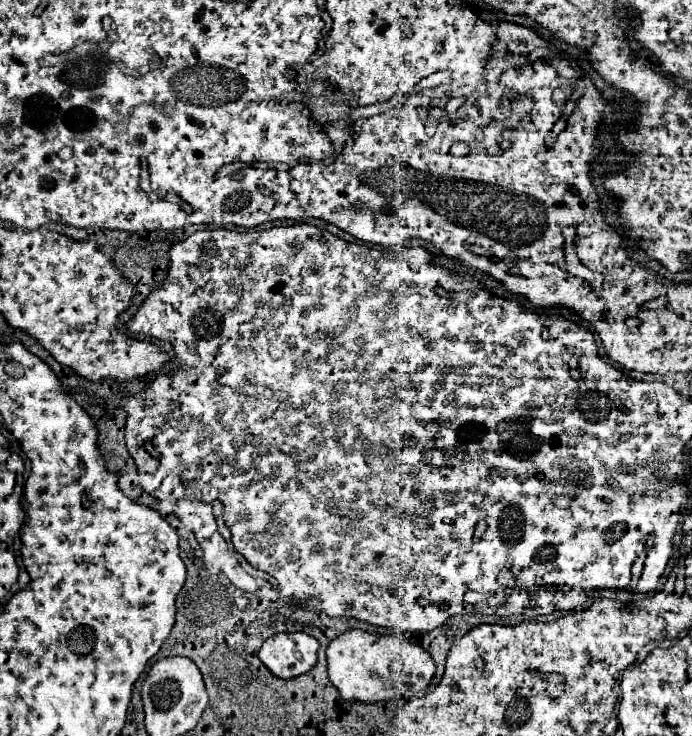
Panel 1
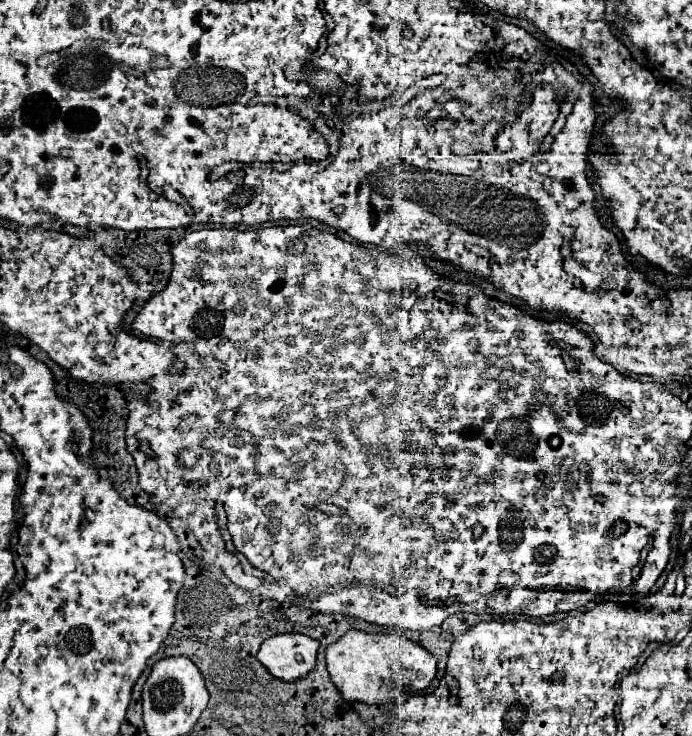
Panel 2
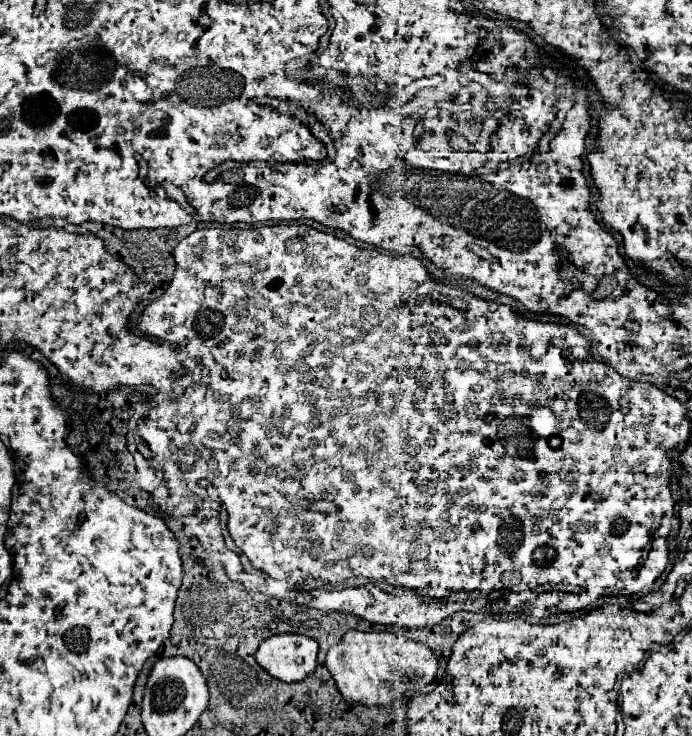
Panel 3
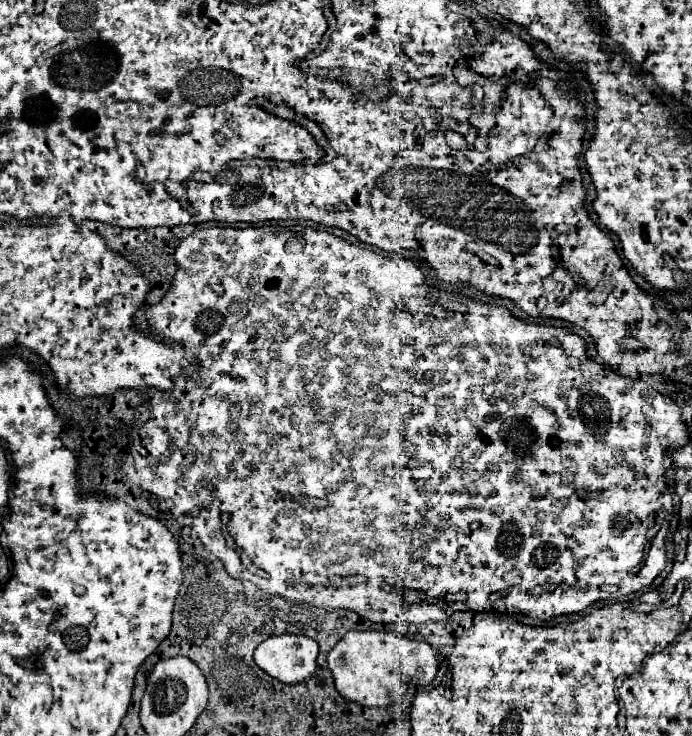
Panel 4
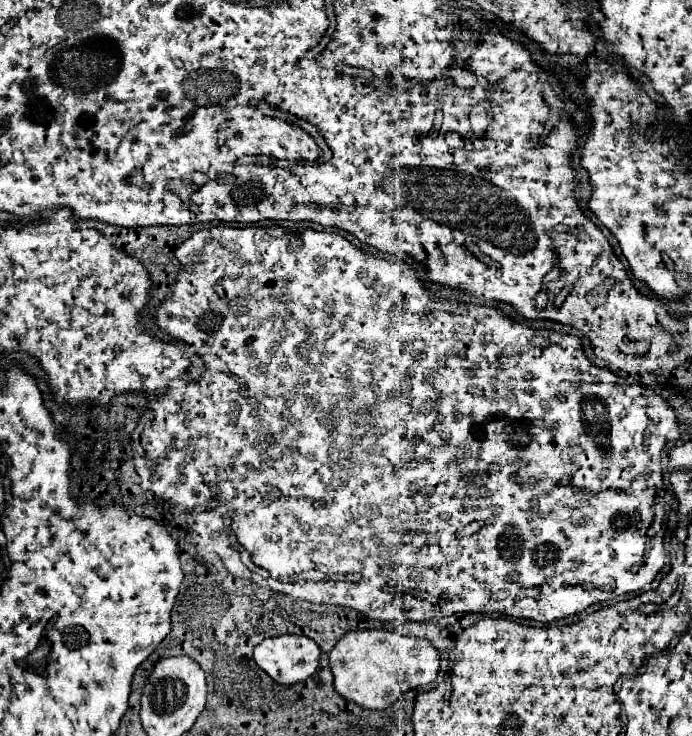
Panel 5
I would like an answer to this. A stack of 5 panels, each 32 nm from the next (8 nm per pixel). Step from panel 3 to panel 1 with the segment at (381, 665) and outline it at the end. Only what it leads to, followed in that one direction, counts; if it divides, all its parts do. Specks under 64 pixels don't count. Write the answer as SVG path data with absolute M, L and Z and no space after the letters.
M348 630L326 648L328 676L338 688L342 700L358 702L388 702L404 692L426 690L436 674L434 658L418 644L406 640L398 634L378 636L364 630Z

